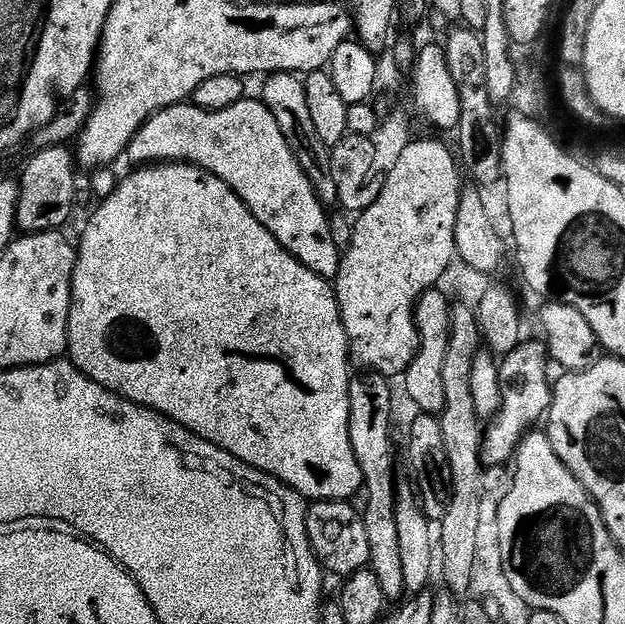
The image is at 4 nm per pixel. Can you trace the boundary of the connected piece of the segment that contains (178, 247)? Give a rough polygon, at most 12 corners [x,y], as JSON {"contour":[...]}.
{"contour":[[197,165],[76,247],[69,362],[353,500],[338,297]]}

